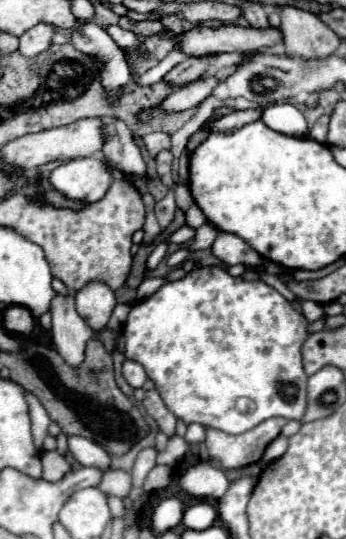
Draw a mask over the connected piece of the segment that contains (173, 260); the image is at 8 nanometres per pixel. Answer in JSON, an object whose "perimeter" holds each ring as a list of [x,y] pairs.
{"perimeter":[[[192,243],[189,245],[188,249],[180,248],[168,258],[167,264],[170,267],[177,267],[179,264],[181,265],[187,259],[187,257],[189,257],[191,252],[194,251],[196,250],[192,248]]]}

